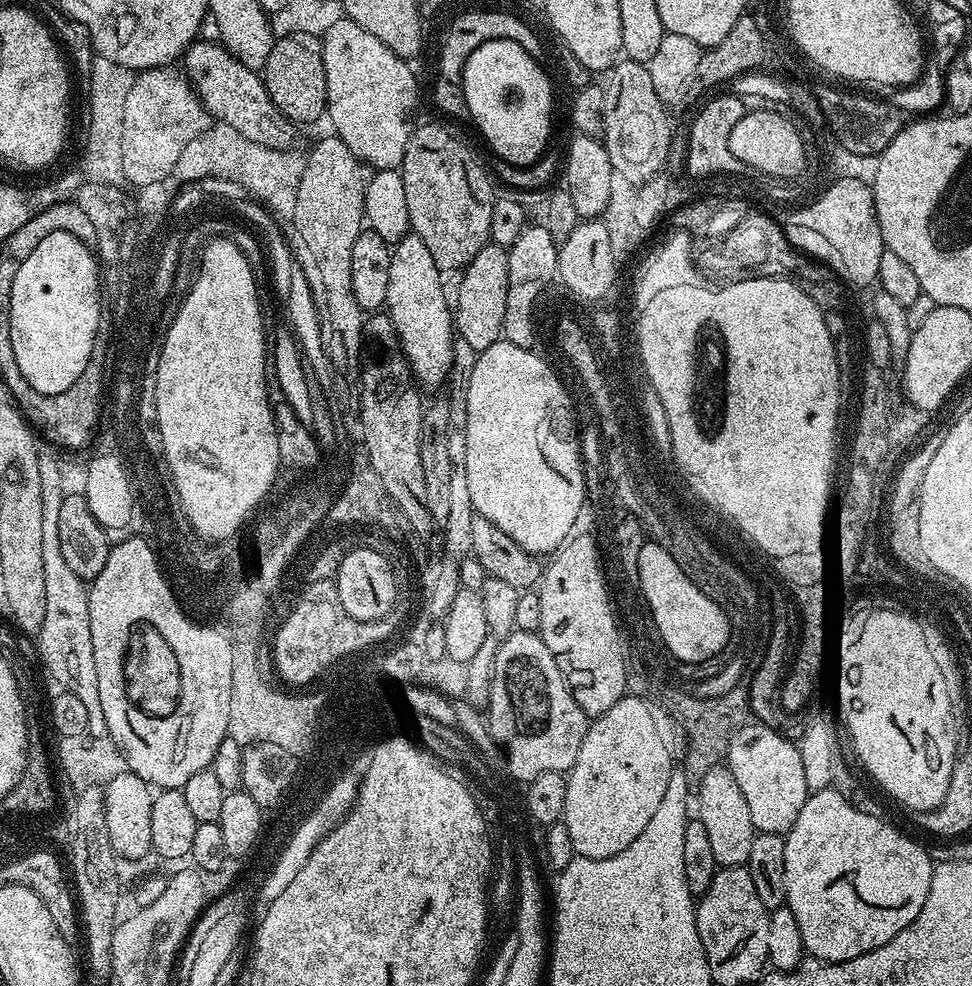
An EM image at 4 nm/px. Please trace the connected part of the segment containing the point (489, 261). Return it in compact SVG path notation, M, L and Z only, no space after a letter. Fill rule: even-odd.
M496 242L489 243L479 255L475 256L467 267L463 269L464 277L460 280L460 312L458 308L458 328L469 346L473 348L473 353L485 352L491 344L501 339L506 317L508 315L508 255L507 247L499 248Z

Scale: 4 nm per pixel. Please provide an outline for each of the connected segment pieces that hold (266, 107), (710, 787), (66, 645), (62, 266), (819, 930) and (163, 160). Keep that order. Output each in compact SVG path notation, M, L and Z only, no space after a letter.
M197 39L189 46L182 57L182 66L190 67L193 75L196 75L196 81L199 81L200 88L204 90L209 107L236 123L236 127L241 128L252 146L264 150L284 146L280 141L280 131L288 122L270 98L263 79L259 75L248 75L245 65L227 48L220 48L216 42L204 39Z
M712 768L700 780L698 819L706 830L706 838L710 838L710 850L717 865L725 868L747 865L754 835L748 798L741 781L737 777L736 780L724 768Z
M55 451L39 453L40 457L40 481L42 482L42 570L46 570L46 618L42 622L42 630L38 633L38 640L40 640L40 660L44 663L44 668L57 680L59 687L65 692L74 694L81 702L83 702L86 709L86 718L88 719L87 733L95 740L102 740L109 737L108 727L106 726L106 714L102 714L102 701L98 699L98 670L94 670L94 642L90 642L90 606L88 605L88 588L85 581L78 578L78 574L74 574L74 570L70 570L70 566L66 566L66 558L62 558L62 546L58 546L58 506L62 506L65 498L65 493L60 492L60 485L62 480L59 476L59 468L62 465L61 461L56 460L57 453Z
M66 232L50 233L46 238L43 238L42 242L39 242L38 248L29 257L17 263L14 286L10 290L10 342L14 346L14 358L18 358L18 370L22 370L26 382L30 382L30 386L34 386L34 390L38 390L38 394L43 396L57 396L66 390L70 390L70 386L74 386L74 382L80 379L82 370L88 365L89 360L93 359L92 347L96 344L96 331L99 330L100 332L101 328L102 269L93 249L84 244L74 234Z
M834 788L813 791L807 802L802 806L798 818L783 837L784 842L784 899L786 907L794 914L794 922L798 922L798 934L804 943L804 951L809 957L837 964L843 960L853 960L878 946L886 946L890 938L894 938L902 930L909 928L915 922L916 916L922 910L925 894L930 890L934 860L928 857L928 852L920 844L915 844L904 832L899 832L892 824L883 824L879 815L864 812L855 808L849 800L842 797Z
M145 68L133 79L127 107L127 131L124 131L124 164L128 176L137 183L159 180L184 148L185 141L204 127L205 116L200 106L184 87L176 81L176 70Z

